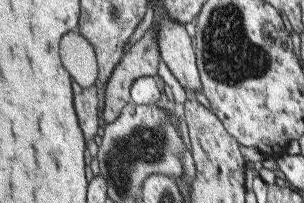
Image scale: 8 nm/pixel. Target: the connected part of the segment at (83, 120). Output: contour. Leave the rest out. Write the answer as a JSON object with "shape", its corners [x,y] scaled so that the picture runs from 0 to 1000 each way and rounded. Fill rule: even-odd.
{"shape":[[[237,399],[237,458],[243,458],[243,547],[257,576],[257,616],[276,655],[276,690],[319,690],[322,635],[322,507],[316,502],[316,433],[263,429]]]}

